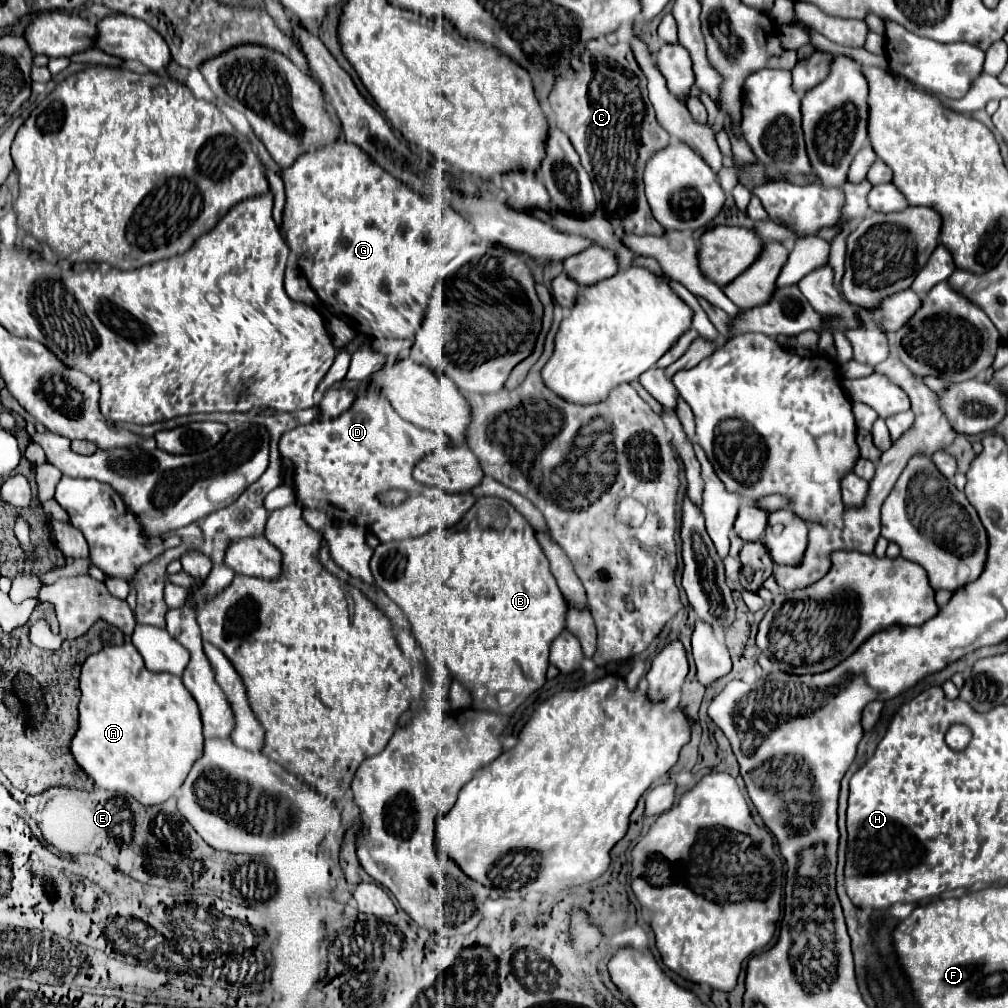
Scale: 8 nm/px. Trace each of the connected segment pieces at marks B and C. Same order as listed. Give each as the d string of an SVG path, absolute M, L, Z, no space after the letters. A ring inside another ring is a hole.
M479 497L455 527L459 529L433 529L421 537L379 543L371 559L371 573L377 587L381 587L407 615L429 667L433 667L431 649L435 647L453 677L471 691L475 709L511 715L529 695L545 685L549 647L565 629L567 601L549 571L549 561L533 527L509 501ZM501 691L511 691L513 695L507 707L501 707L497 701Z
M593 39L585 45L585 51L581 55L583 69L575 73L571 79L559 79L555 83L555 89L549 93L549 105L555 113L557 127L567 133L571 139L575 151L581 157L581 165L591 177L593 191L597 197L597 215L605 219L619 219L625 231L631 231L635 235L663 235L665 229L653 219L653 213L649 209L649 203L645 199L643 191L643 171L647 161L663 147L669 145L669 133L657 123L653 115L653 105L647 97L645 87L645 75L641 75L641 69L637 67L637 61L633 59L633 53L629 51L627 43L615 43L609 45L601 39Z

